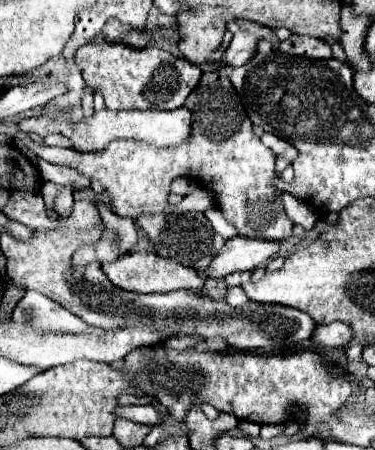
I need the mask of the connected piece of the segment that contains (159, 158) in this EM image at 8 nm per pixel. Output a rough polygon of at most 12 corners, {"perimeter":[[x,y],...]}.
{"perimeter":[[231,81],[187,97],[191,141],[33,153],[99,181],[111,211],[171,213],[173,179],[215,193],[239,235],[291,237],[275,155]]}

